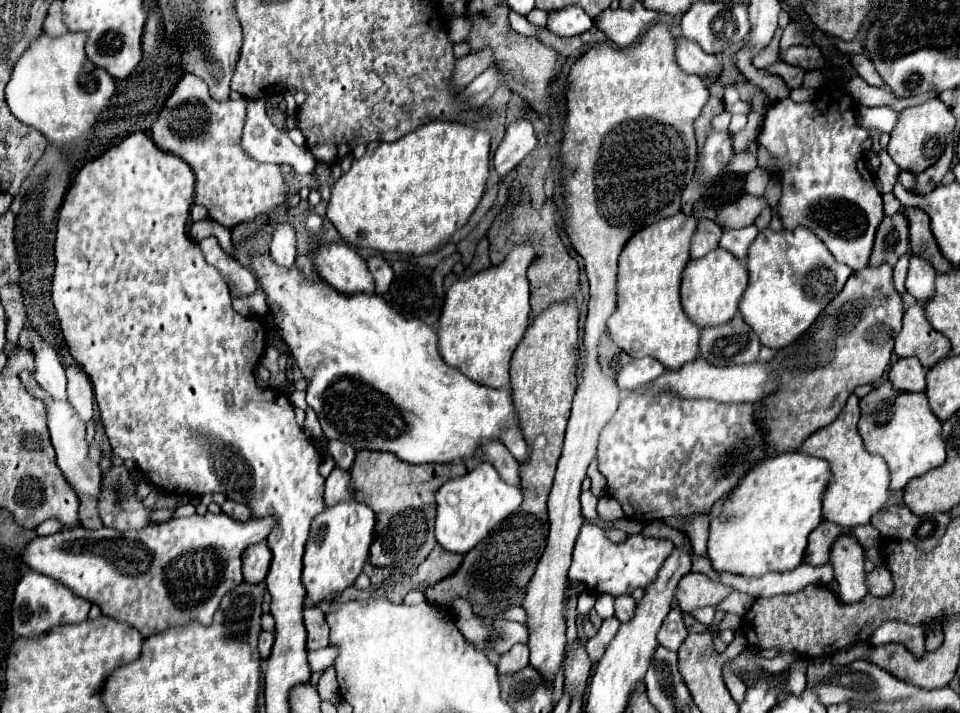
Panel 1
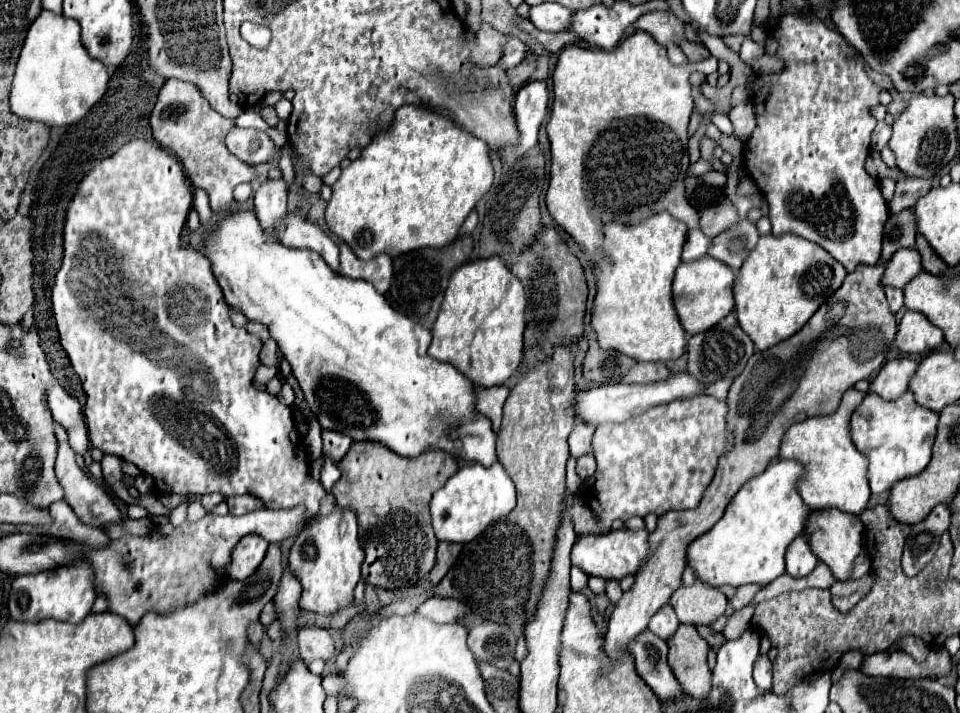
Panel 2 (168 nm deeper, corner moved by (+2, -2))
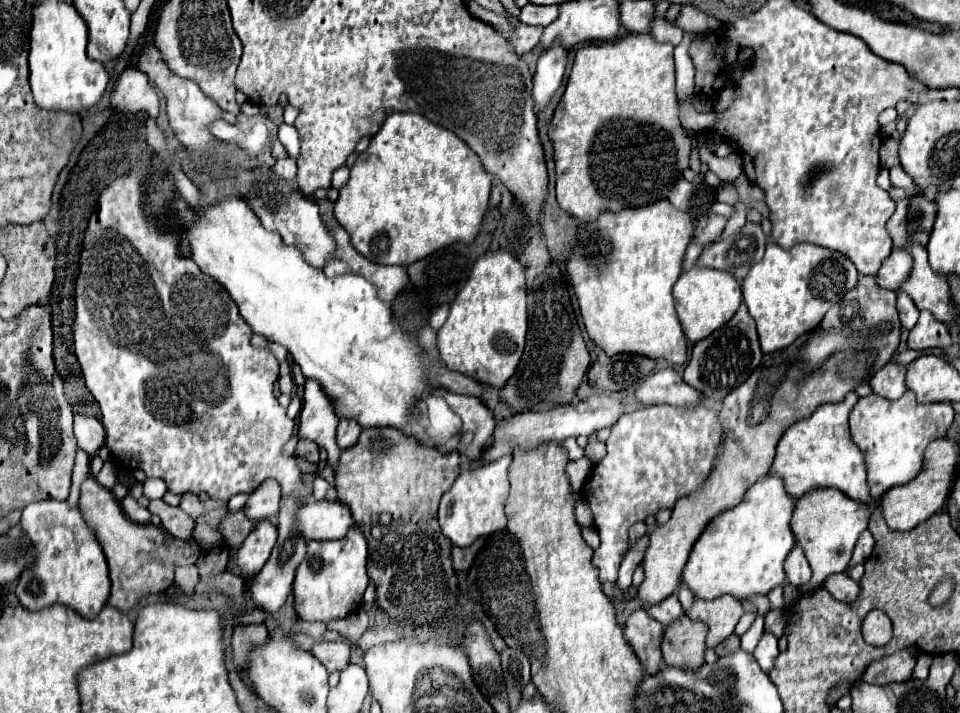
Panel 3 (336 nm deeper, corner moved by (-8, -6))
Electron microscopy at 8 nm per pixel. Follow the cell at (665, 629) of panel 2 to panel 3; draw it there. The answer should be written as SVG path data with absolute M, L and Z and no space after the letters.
M670 595L670 597L664 599L662 603L656 603L654 607L648 607L648 613L650 613L656 621L660 621L664 627L670 625L674 619L678 619L678 617L684 615L684 611L682 611L680 601L678 601L676 595Z

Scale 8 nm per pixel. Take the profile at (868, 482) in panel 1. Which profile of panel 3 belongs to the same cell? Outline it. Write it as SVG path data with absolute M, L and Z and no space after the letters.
M852 391L844 397L844 401L840 403L830 403L830 405L822 405L820 409L816 409L808 419L802 419L798 423L794 423L780 439L778 447L776 447L776 457L770 469L770 475L778 475L784 485L786 485L786 493L794 495L794 497L802 497L804 493L808 493L810 489L816 487L836 487L842 493L846 493L850 499L854 501L864 501L870 503L870 495L868 495L868 485L866 485L866 467L864 467L864 459L860 449L852 443L850 439L850 431L848 431L848 415L852 411L852 407L856 405L858 395Z

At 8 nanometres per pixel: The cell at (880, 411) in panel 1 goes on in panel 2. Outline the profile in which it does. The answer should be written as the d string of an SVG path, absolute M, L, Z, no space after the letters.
M906 391L896 401L880 399L876 393L866 393L850 419L850 435L860 453L870 461L868 479L874 495L888 491L896 481L922 473L932 459L932 443L936 437L938 413L920 407L912 391Z

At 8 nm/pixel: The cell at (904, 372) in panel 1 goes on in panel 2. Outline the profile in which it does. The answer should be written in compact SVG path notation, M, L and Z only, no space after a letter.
M908 357L888 361L870 383L870 391L880 395L882 399L898 399L908 391L910 379L916 373L916 367L918 363Z

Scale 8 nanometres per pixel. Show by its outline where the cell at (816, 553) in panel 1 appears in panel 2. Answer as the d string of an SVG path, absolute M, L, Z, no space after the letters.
M800 535L790 543L786 551L786 573L792 577L806 577L818 565L818 557L812 553L806 535Z

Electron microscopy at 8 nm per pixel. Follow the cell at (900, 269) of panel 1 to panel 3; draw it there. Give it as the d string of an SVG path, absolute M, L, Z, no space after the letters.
M900 293L898 295L898 313L900 313L900 323L902 323L902 327L904 329L912 329L914 325L916 325L916 321L918 321L918 309L916 309L916 305L914 305L914 301L908 297L908 295L904 295L904 293Z

